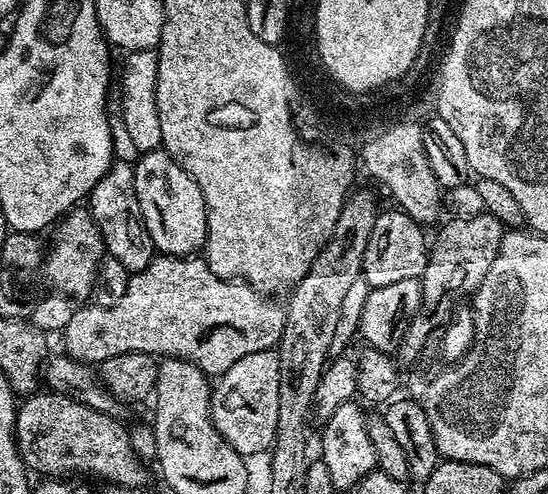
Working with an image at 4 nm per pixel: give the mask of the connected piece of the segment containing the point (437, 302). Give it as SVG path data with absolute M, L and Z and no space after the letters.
M487 211L475 214L475 218L455 216L448 222L450 224L440 225L441 233L431 240L429 261L420 278L423 290L421 309L407 326L405 336L395 353L402 365L415 363L424 354L429 339L435 334L437 336L449 324L455 312L453 303L456 302L457 295L472 297L483 278L487 278L487 270L491 270L491 262L495 262L507 231L499 218Z

